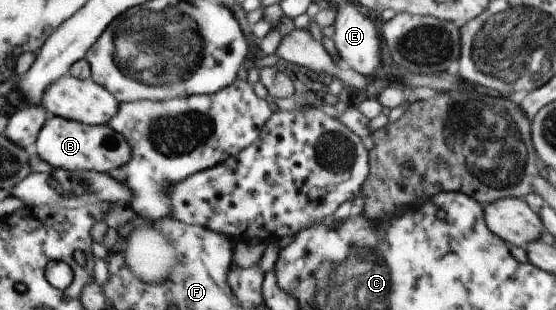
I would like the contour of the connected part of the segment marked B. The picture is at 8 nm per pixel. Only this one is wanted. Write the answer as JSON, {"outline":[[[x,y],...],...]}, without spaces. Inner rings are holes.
{"outline":[[[50,116],[45,122],[34,149],[40,159],[46,161],[53,168],[63,168],[69,171],[98,171],[113,174],[127,165],[133,157],[132,146],[113,126],[87,125],[72,119]]]}

